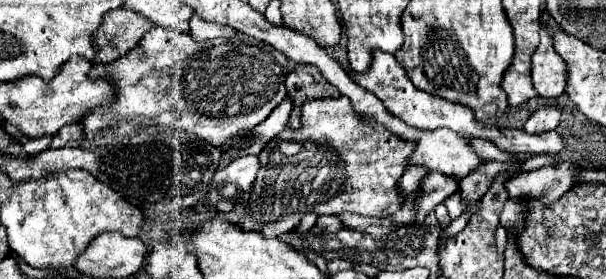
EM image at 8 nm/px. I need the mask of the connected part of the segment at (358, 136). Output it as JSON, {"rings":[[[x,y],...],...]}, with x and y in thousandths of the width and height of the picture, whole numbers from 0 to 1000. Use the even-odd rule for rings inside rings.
{"rings":[[[573,344],[513,358],[500,373],[500,452],[493,466],[460,473],[427,552],[431,609],[454,609],[454,667],[441,674],[437,703],[414,710],[411,724],[394,724],[381,760],[358,767],[375,796],[391,796],[404,824],[427,824],[441,846],[460,846],[490,817],[493,789],[507,760],[520,767],[563,767],[583,760],[596,774],[635,781],[662,746],[662,667],[658,645],[675,595],[675,559],[685,538],[685,509],[662,502],[639,452],[619,430],[596,423]]]}

